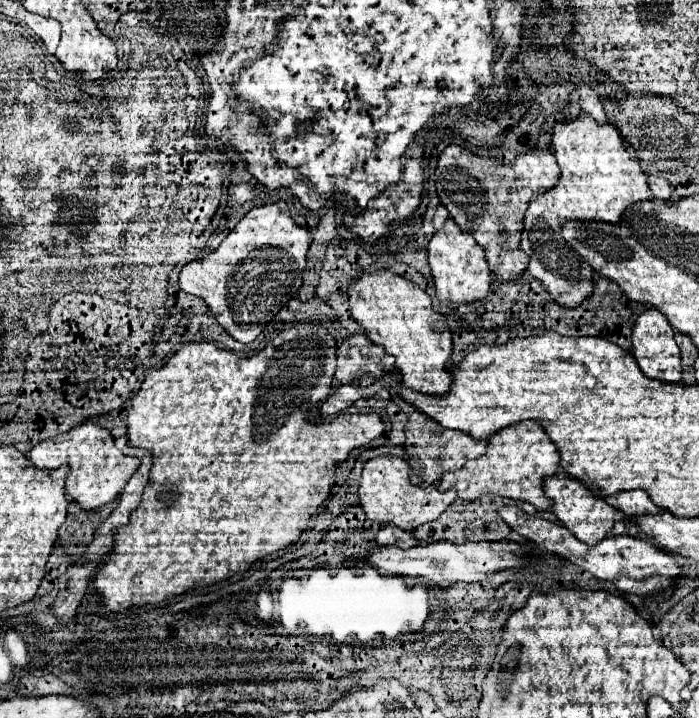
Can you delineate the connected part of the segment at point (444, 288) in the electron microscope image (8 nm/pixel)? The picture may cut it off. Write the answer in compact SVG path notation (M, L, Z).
M447 218L445 226L431 236L427 254L439 302L475 302L487 296L493 278L485 252L471 234L465 234L457 222L453 222L453 218Z

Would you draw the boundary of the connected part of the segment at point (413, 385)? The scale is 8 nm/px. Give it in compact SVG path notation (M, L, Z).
M389 268L361 272L351 280L347 294L351 314L357 324L363 326L365 336L373 344L381 344L387 354L395 356L395 370L401 374L401 386L429 396L445 396L453 384L453 374L447 370L453 342L447 318L433 310L429 294Z

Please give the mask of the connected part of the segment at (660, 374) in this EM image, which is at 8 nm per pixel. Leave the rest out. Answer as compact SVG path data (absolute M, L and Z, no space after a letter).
M647 308L633 326L633 356L649 378L657 378L663 382L679 382L681 380L681 358L679 358L679 346L673 340L673 328L669 326L667 318L657 310L657 308Z

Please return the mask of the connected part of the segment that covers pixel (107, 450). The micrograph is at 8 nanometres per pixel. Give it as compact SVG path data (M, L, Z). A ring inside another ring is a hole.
M83 422L75 428L57 434L49 440L43 440L35 444L29 452L29 460L37 468L59 468L69 466L67 476L67 496L75 502L79 502L85 510L95 510L107 502L111 502L115 496L121 494L123 486L131 478L131 474L139 468L139 458L125 456L113 442L113 436L107 428L101 428L95 422Z

